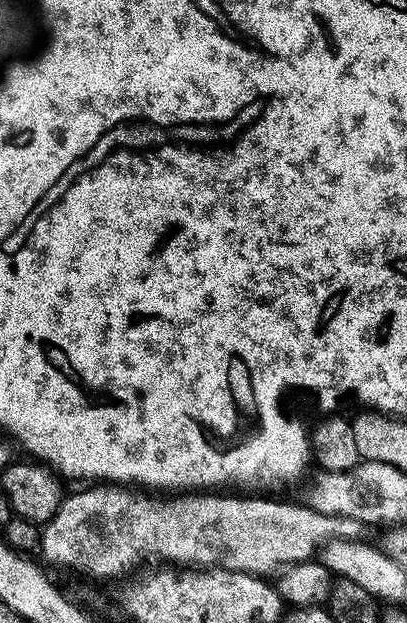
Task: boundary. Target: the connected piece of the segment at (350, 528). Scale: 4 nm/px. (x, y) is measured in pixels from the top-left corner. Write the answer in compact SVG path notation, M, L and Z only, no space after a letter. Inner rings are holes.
M94 484L89 489L85 489L83 491L79 491L73 495L68 494L64 496L64 499L60 503L58 507L57 513L54 515L53 518L47 524L44 524L42 531L40 532L40 554L44 555L44 557L51 563L55 565L65 565L71 569L77 569L79 571L83 571L97 579L119 579L122 580L124 577L130 576L132 572L136 570L134 569L135 566L138 565L139 562L142 561L146 555L156 555L157 558L163 559L159 561L166 561L168 564L171 565L190 565L192 568L195 569L206 569L209 567L224 567L225 569L229 569L230 571L244 571L245 573L249 573L250 575L257 575L260 577L271 577L274 576L276 573L282 572L284 569L291 567L295 563L305 563L308 562L322 548L324 545L331 542L333 539L354 539L356 541L362 540L364 538L363 531L365 531L364 524L358 523L357 521L353 521L352 519L346 519L345 517L337 517L336 515L326 515L325 513L317 513L313 510L312 507L308 507L304 505L302 502L299 503L282 503L279 499L238 499L238 494L235 493L179 493L176 494L174 497L159 497L163 499L154 499L154 494L151 493L144 493L142 490L139 489L128 489L126 486L123 485L102 485L102 484Z

